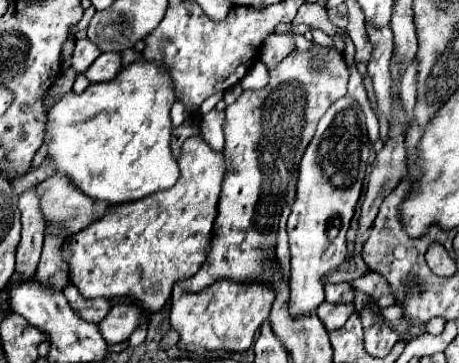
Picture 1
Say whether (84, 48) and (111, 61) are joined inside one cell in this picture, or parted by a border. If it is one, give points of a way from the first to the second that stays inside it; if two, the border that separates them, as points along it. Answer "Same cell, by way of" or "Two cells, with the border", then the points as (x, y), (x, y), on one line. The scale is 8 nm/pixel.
Two cells, with the border (83, 74), (83, 72), (87, 68), (89, 68), (89, 66), (91, 66), (91, 64), (102, 53)

